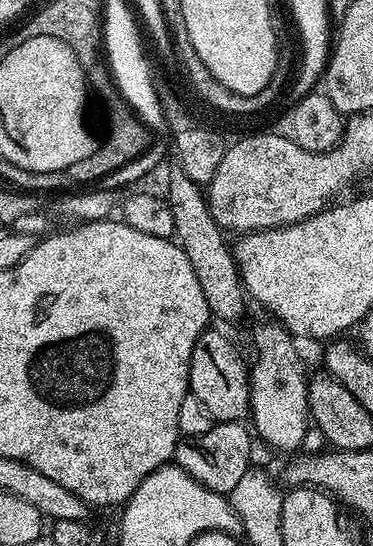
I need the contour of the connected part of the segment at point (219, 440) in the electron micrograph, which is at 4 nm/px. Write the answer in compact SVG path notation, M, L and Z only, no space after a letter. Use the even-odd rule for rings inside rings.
M221 421L209 426L205 433L196 433L193 437L181 436L180 442L176 444L174 464L210 491L228 495L234 491L234 487L241 482L242 475L246 475L253 464L254 437L247 428L243 429L240 421Z

